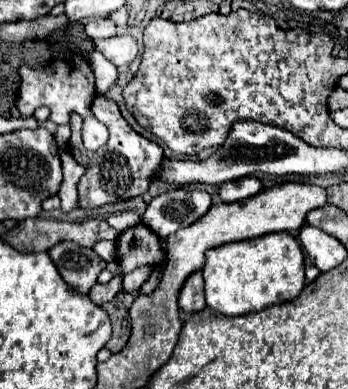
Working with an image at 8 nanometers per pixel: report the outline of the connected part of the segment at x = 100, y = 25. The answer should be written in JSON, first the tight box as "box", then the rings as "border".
{"box":[85,18,115,38],"border":[[[93,18],[85,24],[89,38],[111,38],[115,36],[115,22],[109,18]]]}

